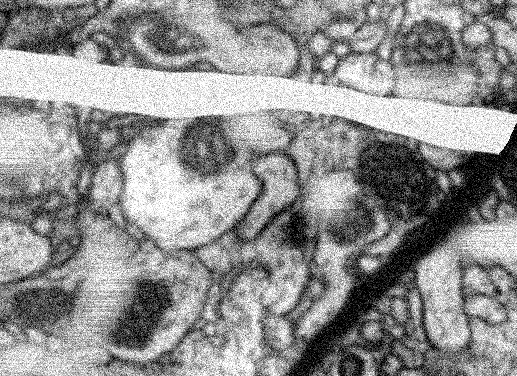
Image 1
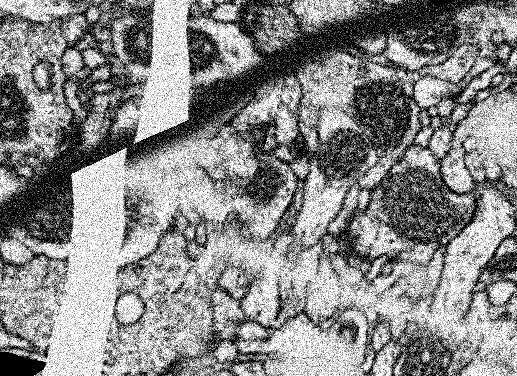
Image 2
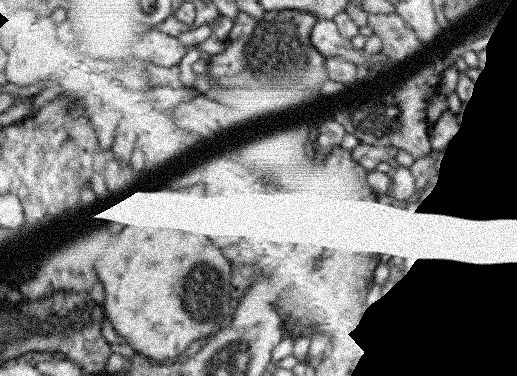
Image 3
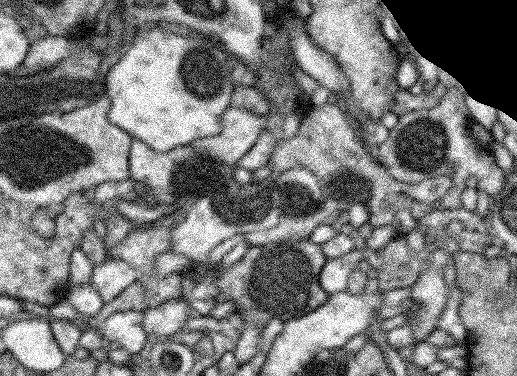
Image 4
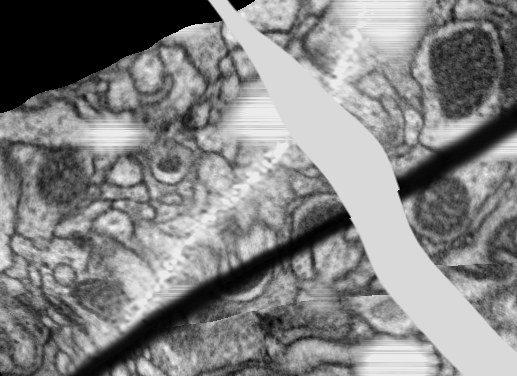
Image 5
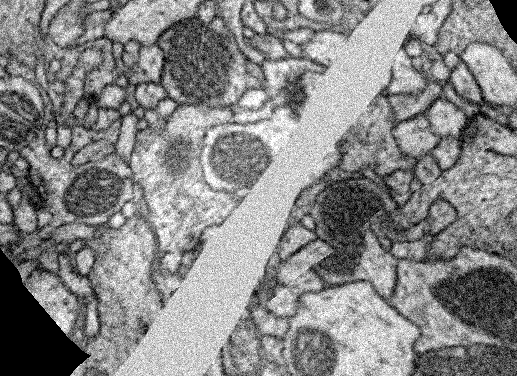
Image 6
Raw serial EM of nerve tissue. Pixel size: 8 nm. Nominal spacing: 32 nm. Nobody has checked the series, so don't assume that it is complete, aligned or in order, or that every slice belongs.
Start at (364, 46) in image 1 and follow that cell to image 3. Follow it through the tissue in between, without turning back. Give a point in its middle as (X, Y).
(367, 157)

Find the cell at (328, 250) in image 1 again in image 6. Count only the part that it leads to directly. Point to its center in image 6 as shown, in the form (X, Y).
(234, 159)

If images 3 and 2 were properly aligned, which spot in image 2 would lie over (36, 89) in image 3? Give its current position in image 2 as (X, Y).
(198, 374)

